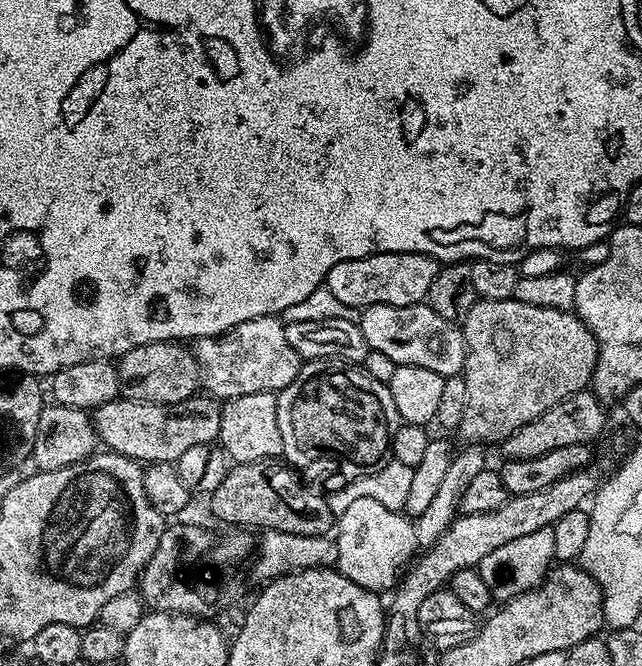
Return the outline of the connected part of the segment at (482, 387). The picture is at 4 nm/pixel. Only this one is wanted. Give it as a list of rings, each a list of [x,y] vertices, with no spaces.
[[[515,298],[511,300],[477,299],[470,314],[466,314],[462,331],[464,333],[464,370],[462,375],[466,382],[466,414],[462,414],[458,435],[469,445],[499,445],[500,441],[510,438],[510,434],[514,434],[514,430],[522,430],[522,426],[526,426],[526,422],[534,422],[534,418],[546,414],[546,410],[550,410],[550,406],[562,402],[567,396],[572,396],[576,392],[585,391],[592,383],[592,375],[596,369],[596,359],[598,358],[598,342],[596,336],[590,334],[588,327],[577,318],[575,311],[550,310],[550,306],[530,306],[530,302],[518,302]]]

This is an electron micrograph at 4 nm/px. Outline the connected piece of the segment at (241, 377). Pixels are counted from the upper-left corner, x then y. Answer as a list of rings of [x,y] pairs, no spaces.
[[[263,316],[257,320],[242,322],[228,332],[222,333],[221,336],[199,337],[191,345],[191,350],[200,367],[201,385],[205,389],[208,387],[207,391],[216,398],[231,398],[242,394],[258,394],[259,392],[279,393],[281,388],[290,386],[290,382],[294,382],[302,363],[294,346],[290,346],[290,342],[286,342],[284,324],[275,316]]]

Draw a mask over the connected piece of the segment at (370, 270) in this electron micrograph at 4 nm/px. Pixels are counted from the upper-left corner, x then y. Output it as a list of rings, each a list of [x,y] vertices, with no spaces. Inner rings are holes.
[[[375,252],[373,256],[338,262],[330,270],[326,287],[338,302],[361,310],[385,304],[386,306],[410,306],[419,304],[427,297],[430,282],[434,282],[438,262],[421,252]]]

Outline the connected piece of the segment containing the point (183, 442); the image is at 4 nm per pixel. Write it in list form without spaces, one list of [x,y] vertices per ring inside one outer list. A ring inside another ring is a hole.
[[[195,396],[180,403],[138,403],[124,397],[116,397],[102,407],[93,411],[93,428],[99,441],[109,447],[115,455],[130,457],[132,460],[144,464],[175,463],[182,456],[183,451],[190,450],[196,445],[215,443],[219,439],[221,430],[221,405],[210,396]]]

